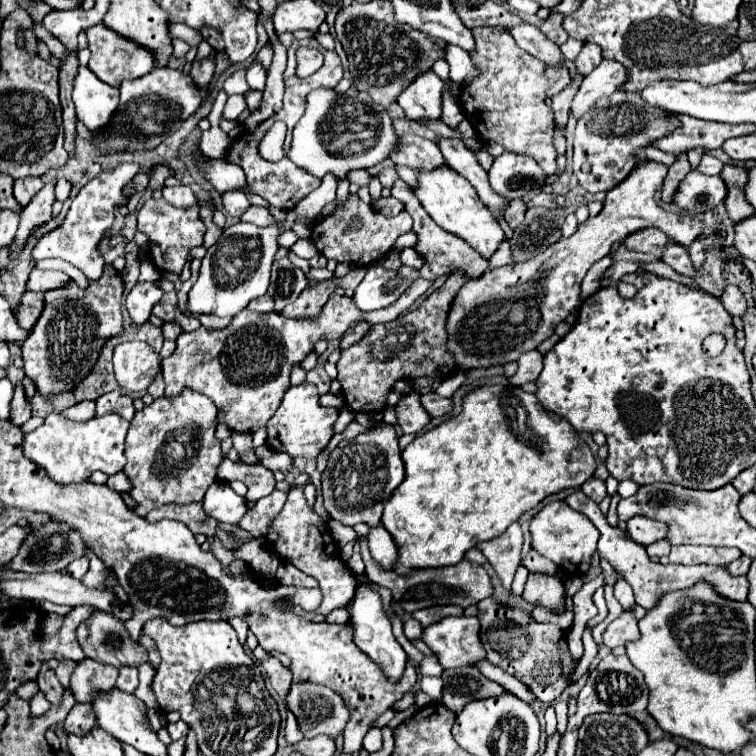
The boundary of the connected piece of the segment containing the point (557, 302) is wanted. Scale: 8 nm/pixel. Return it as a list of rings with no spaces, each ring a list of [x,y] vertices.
[[[655,161],[635,167],[631,175],[607,191],[607,199],[599,215],[589,217],[579,225],[577,233],[559,239],[543,253],[523,263],[511,263],[487,271],[483,279],[469,279],[457,293],[447,319],[449,351],[455,355],[459,369],[495,367],[517,361],[521,353],[537,349],[539,343],[555,333],[555,327],[565,321],[581,305],[581,281],[593,263],[609,255],[613,243],[623,243],[629,235],[657,227],[669,235],[673,243],[685,249],[701,237],[703,223],[687,211],[665,211],[657,205],[655,191],[663,185],[667,167]]]

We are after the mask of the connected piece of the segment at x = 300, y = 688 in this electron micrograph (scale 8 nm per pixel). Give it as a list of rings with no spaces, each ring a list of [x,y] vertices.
[[[293,681],[287,707],[297,717],[305,737],[329,735],[335,739],[351,717],[343,699],[333,689],[319,683]]]

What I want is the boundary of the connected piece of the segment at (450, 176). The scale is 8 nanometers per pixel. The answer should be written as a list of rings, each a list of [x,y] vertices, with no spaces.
[[[441,167],[429,173],[419,173],[419,187],[415,189],[417,199],[421,201],[423,209],[431,215],[431,219],[451,235],[463,239],[467,245],[471,245],[483,259],[491,259],[493,253],[499,249],[499,245],[505,241],[505,233],[499,225],[499,221],[483,207],[477,191],[463,179],[457,171],[451,171],[449,167]]]

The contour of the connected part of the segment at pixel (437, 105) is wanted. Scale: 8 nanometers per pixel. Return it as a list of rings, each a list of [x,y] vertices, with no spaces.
[[[427,71],[427,75],[419,75],[419,79],[399,95],[397,103],[405,111],[405,117],[415,123],[437,121],[441,119],[441,95],[443,81],[433,71]]]

